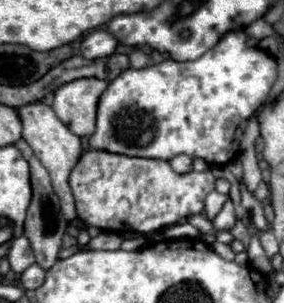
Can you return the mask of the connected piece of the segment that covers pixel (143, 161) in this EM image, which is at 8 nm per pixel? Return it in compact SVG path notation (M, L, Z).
M85 150L71 170L69 186L75 198L77 216L103 232L159 232L175 222L203 212L203 202L215 190L215 176L205 172L177 174L169 162L151 158L131 158L105 150Z

